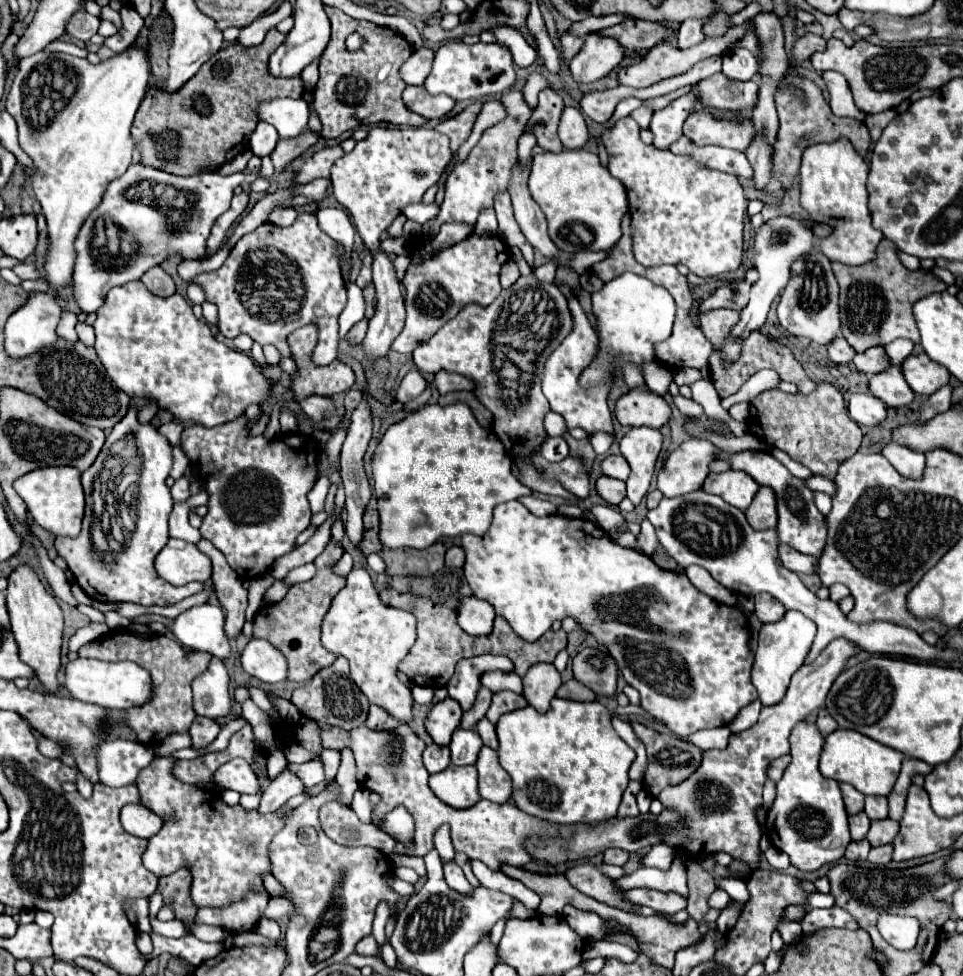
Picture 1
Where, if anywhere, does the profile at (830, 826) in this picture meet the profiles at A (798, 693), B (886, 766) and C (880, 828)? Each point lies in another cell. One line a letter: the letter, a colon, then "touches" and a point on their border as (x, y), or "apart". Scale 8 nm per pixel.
A: touches (790, 734)
B: touches (818, 766)
C: apart

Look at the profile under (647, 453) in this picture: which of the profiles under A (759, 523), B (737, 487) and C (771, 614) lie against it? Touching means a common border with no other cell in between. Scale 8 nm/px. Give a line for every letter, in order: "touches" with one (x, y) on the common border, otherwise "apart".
A: apart
B: apart
C: apart

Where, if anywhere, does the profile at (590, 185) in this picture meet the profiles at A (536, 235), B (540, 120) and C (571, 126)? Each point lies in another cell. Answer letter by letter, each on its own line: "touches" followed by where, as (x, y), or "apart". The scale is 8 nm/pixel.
A: touches (541, 210)
B: touches (552, 151)
C: touches (573, 148)

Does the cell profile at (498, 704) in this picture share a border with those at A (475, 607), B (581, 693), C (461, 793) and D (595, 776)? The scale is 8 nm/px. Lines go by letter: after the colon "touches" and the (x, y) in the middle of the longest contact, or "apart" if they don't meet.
A: apart
B: apart
C: apart
D: touches (510, 712)

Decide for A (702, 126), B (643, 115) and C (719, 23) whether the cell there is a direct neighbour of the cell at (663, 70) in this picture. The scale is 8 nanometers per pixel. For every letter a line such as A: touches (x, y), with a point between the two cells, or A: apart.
A: apart
B: apart
C: touches (720, 37)

